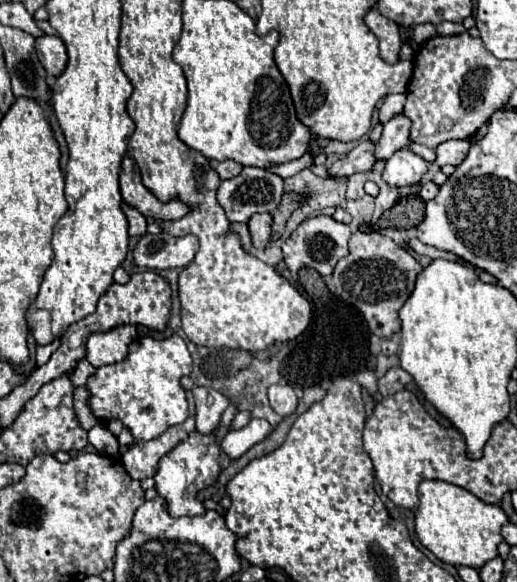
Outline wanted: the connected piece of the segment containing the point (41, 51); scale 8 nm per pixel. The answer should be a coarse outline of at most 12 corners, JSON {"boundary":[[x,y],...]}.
{"boundary":[[59,37],[35,39],[41,65],[51,77],[65,71],[67,49]]}

